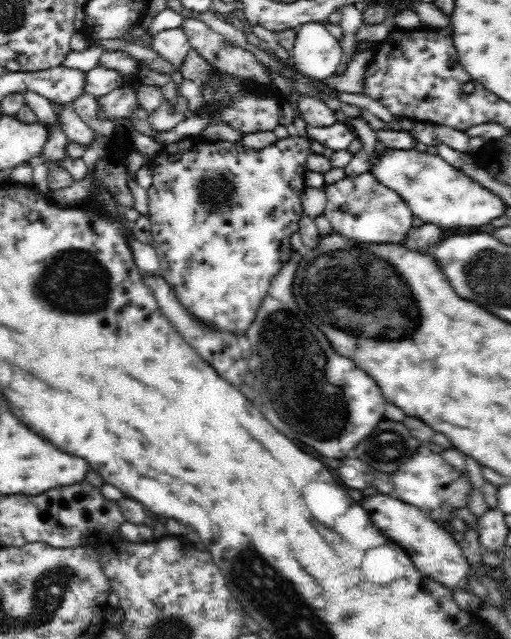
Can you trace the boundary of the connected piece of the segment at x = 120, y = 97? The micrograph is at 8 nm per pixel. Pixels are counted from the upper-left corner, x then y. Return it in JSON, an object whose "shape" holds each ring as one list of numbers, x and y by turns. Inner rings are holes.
{"shape":[[129,86,111,90,97,100,97,116,101,120,117,122,119,118,129,118,137,110,137,92]]}

